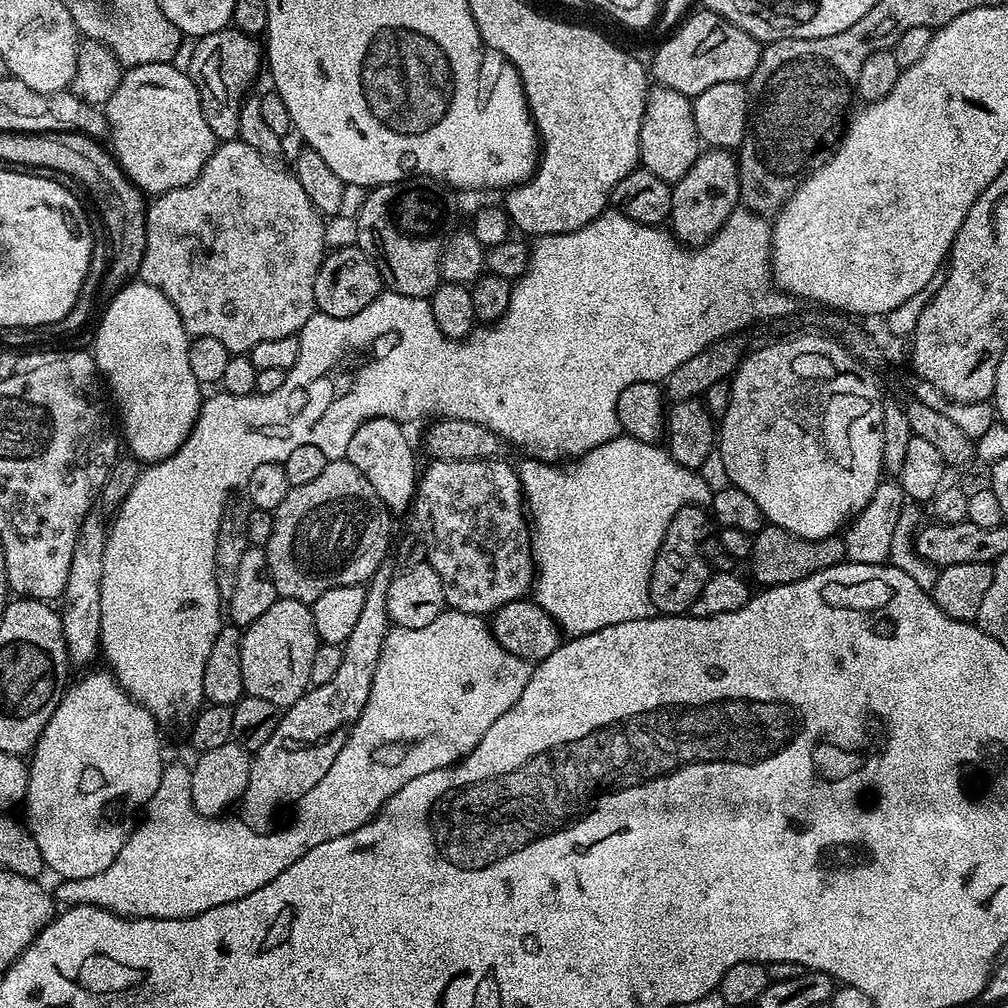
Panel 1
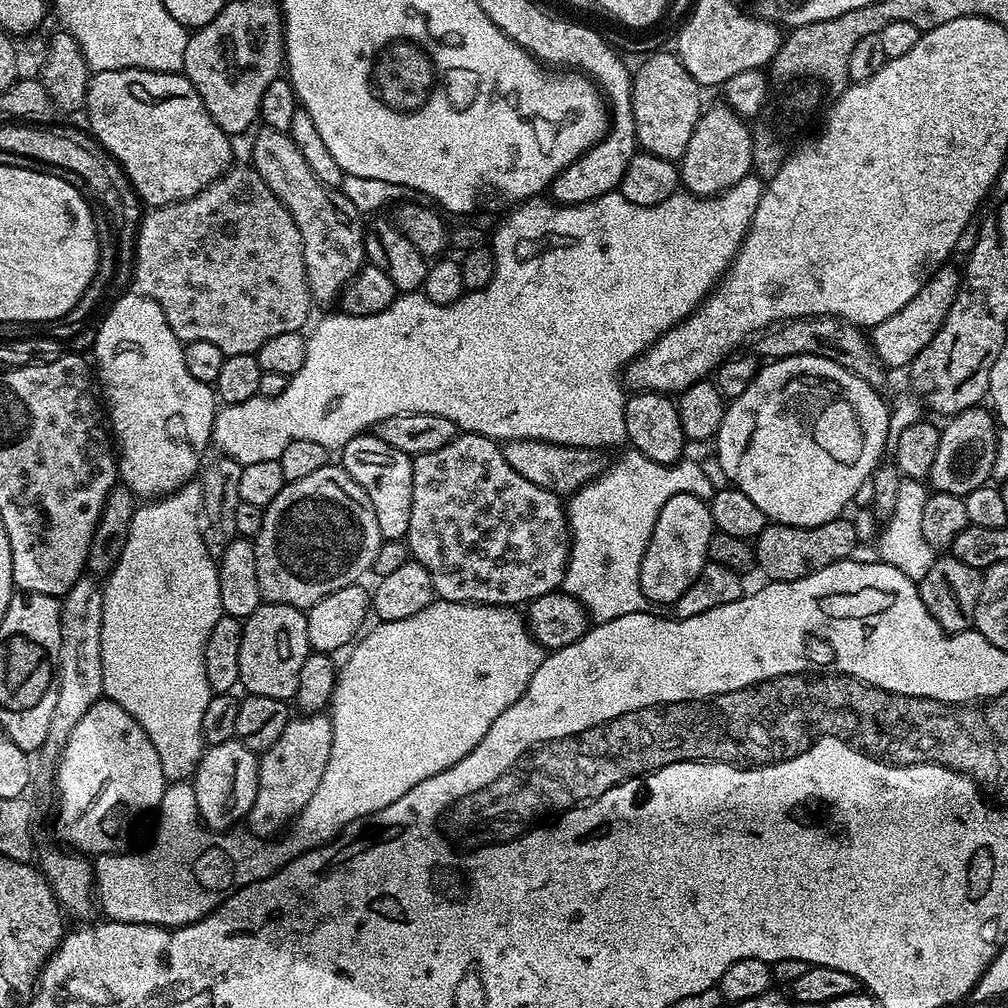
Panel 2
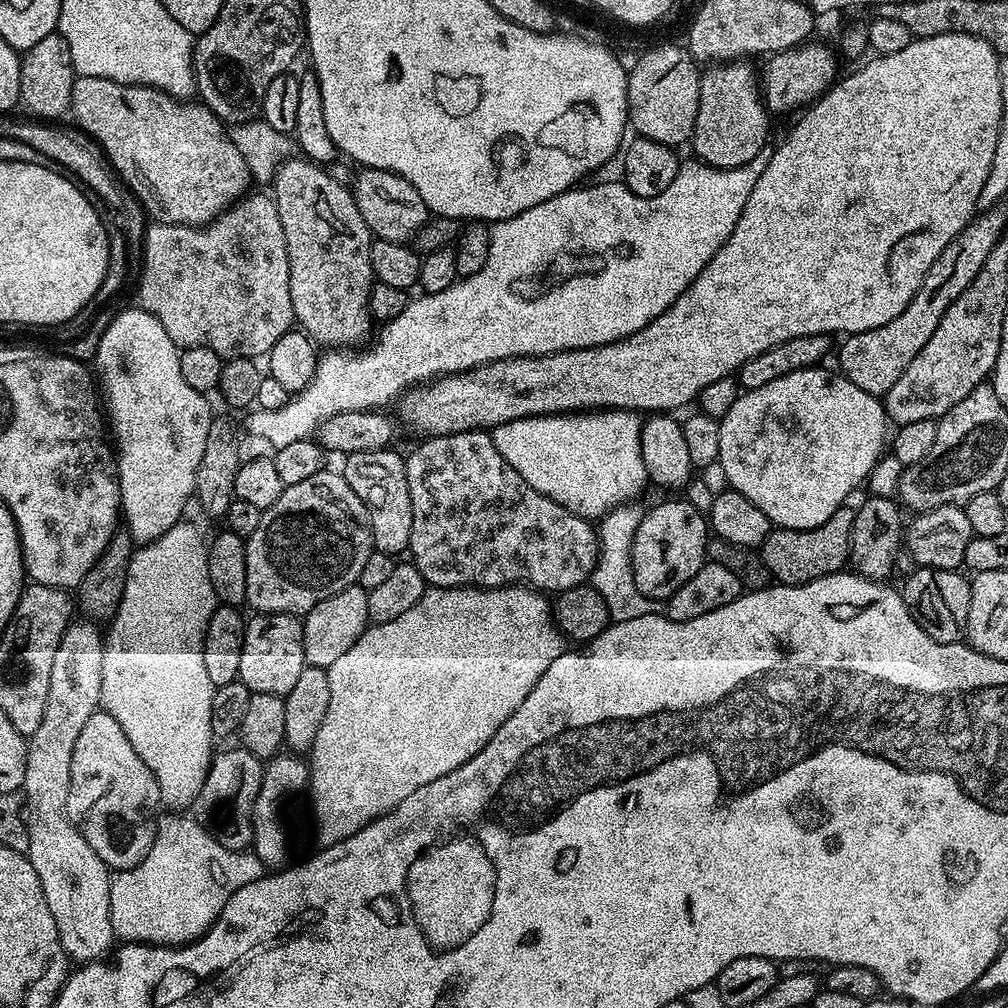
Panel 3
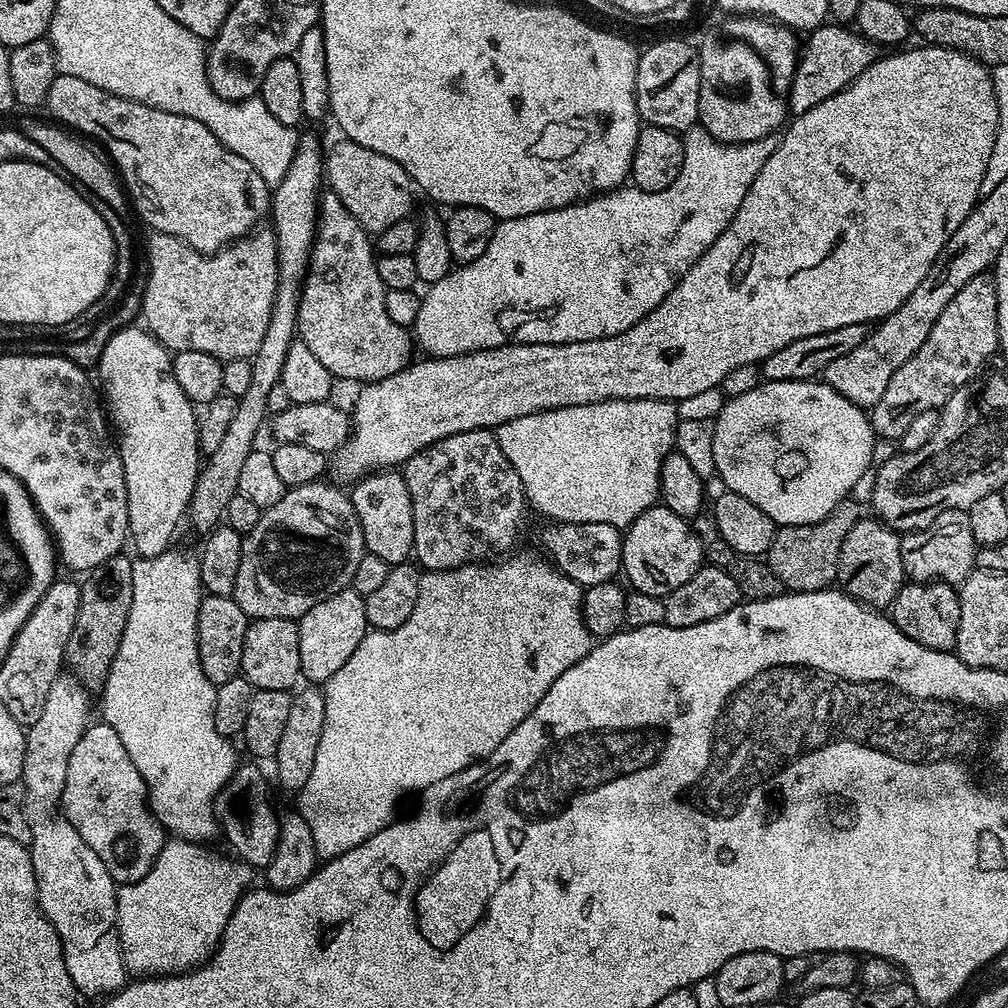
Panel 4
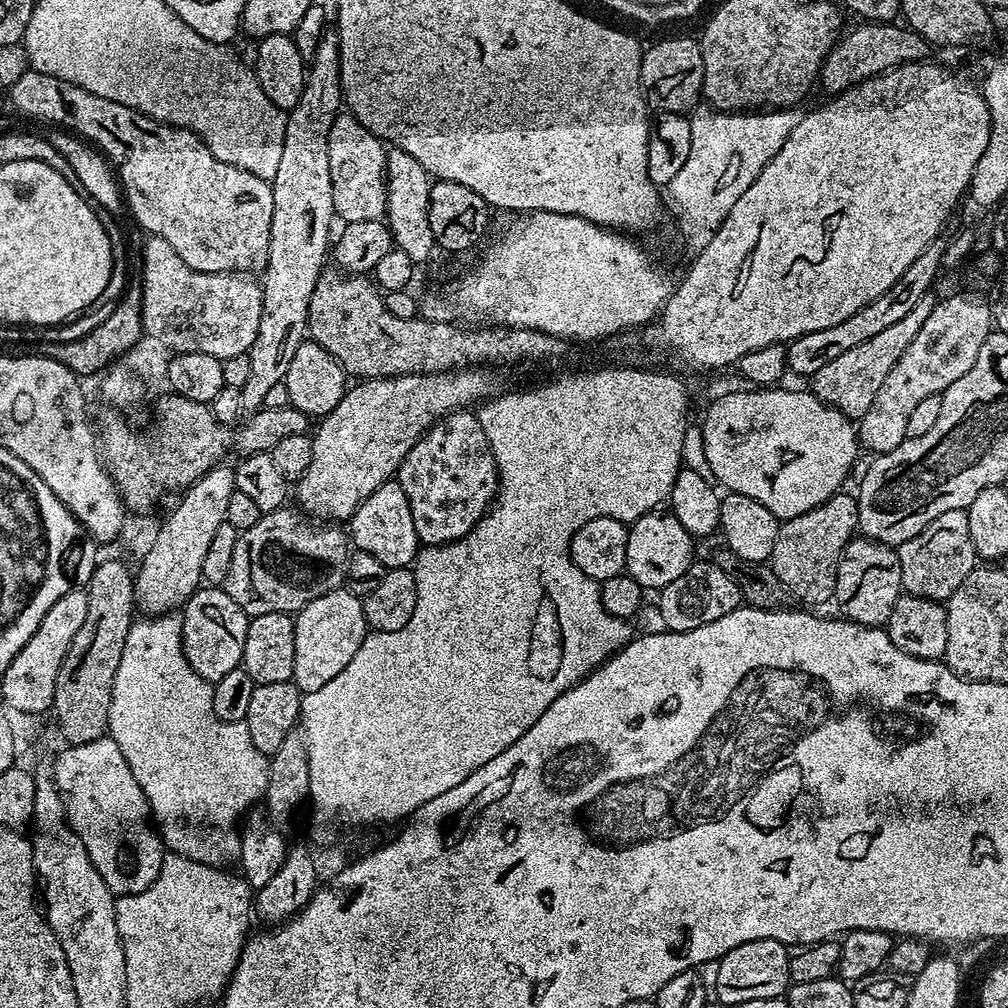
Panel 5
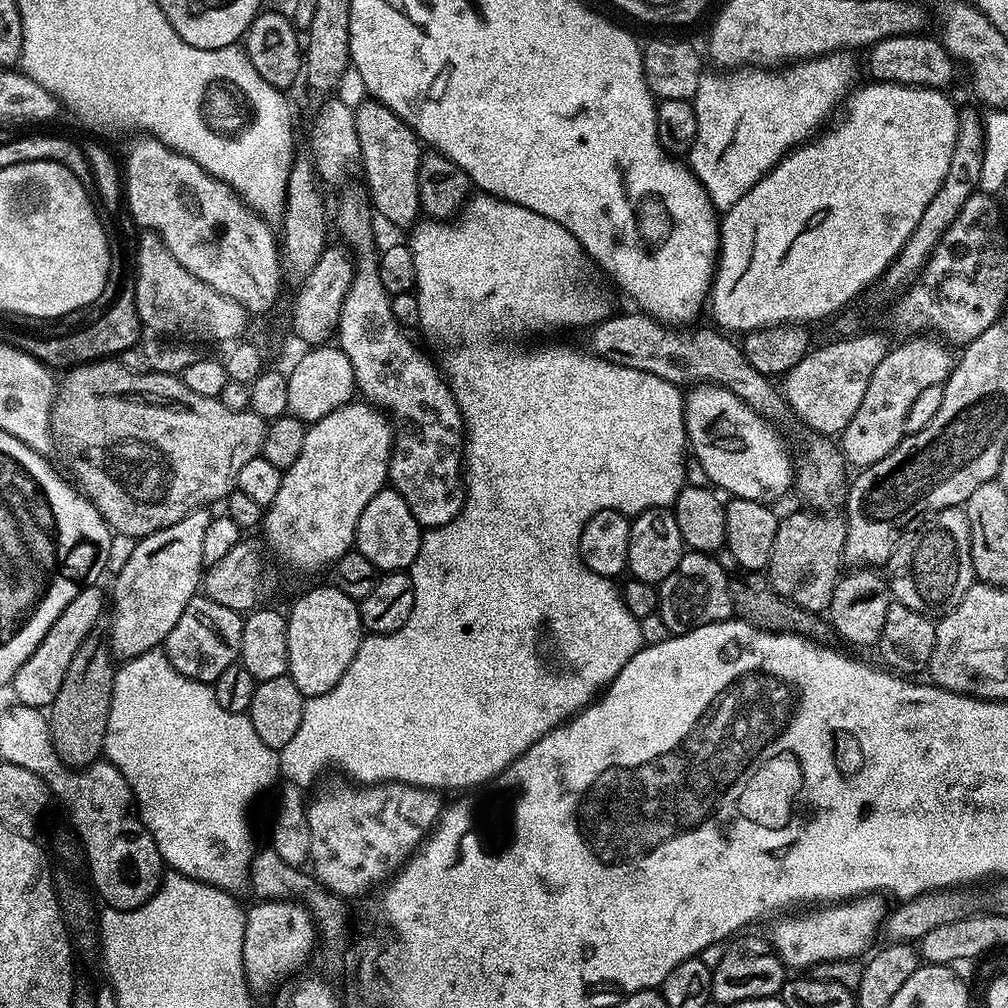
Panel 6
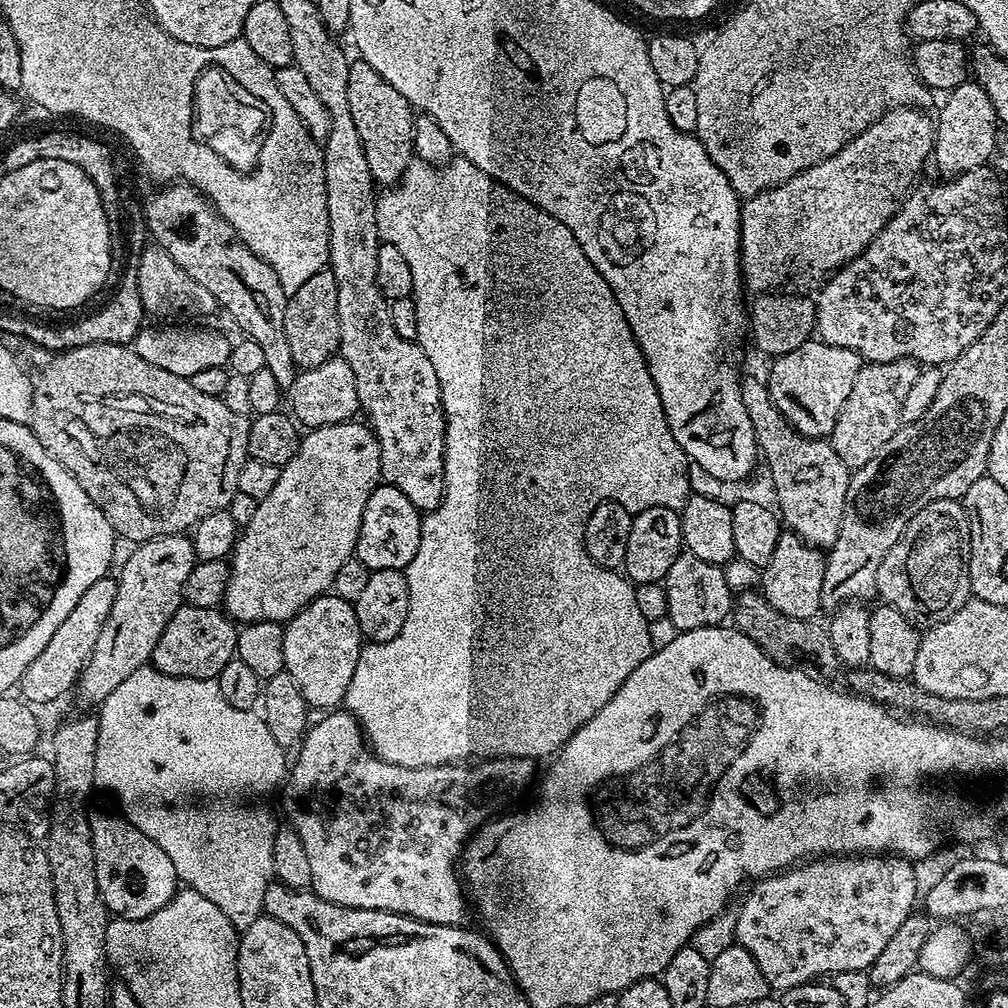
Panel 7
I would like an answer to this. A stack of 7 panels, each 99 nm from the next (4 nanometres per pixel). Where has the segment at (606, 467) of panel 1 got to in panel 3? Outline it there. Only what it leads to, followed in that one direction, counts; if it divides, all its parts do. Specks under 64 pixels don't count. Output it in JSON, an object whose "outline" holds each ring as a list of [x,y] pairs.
{"outline":[[[632,502],[621,504],[620,507],[606,513],[598,524],[600,557],[596,569],[592,572],[590,583],[598,590],[598,594],[602,594],[602,602],[606,602],[609,617],[613,621],[642,618],[655,613],[658,608],[657,601],[642,594],[642,590],[638,590],[638,582],[634,582],[632,543],[642,515],[641,509],[636,509],[636,506]]]}

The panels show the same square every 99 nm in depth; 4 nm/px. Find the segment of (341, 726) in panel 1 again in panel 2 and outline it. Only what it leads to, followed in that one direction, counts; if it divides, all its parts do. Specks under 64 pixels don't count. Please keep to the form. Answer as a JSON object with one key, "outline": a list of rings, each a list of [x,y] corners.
{"outline":[[[300,714],[297,717],[297,720],[296,717],[289,719],[278,742],[274,742],[274,746],[270,746],[259,757],[258,794],[246,817],[246,825],[251,835],[265,842],[279,837],[290,822],[299,816],[306,802],[314,798],[314,790],[318,790],[318,782],[322,782],[326,762],[330,762],[331,715]]]}

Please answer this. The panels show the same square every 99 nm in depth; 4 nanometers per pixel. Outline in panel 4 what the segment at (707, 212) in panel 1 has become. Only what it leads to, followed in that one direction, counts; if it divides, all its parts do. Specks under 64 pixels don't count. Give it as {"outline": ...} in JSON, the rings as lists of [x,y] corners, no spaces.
{"outline":[[[732,14],[724,19],[728,20],[710,29],[698,44],[698,124],[724,144],[745,144],[773,135],[789,115],[788,91],[796,73],[798,36],[785,24],[763,16]]]}

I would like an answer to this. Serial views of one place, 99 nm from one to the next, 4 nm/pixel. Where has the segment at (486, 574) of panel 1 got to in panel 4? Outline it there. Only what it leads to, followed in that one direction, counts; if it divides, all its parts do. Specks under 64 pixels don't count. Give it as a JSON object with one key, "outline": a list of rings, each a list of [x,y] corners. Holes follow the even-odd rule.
{"outline":[[[479,428],[478,430],[466,430],[462,434],[454,434],[450,438],[442,438],[430,446],[426,446],[418,454],[411,456],[402,465],[402,475],[406,482],[406,490],[410,490],[410,506],[414,510],[414,546],[412,551],[421,569],[437,572],[438,570],[461,568],[467,564],[488,562],[493,558],[500,558],[511,553],[517,547],[517,545],[515,546],[516,539],[519,538],[520,531],[528,524],[530,505],[527,498],[524,497],[524,484],[518,478],[518,470],[506,458],[506,454],[502,454],[502,446],[498,442],[495,431]],[[599,520],[585,524],[545,523],[540,540],[547,559],[555,564],[558,571],[575,584],[587,590],[602,582],[616,580],[622,572],[622,546],[624,537],[615,523]]]}

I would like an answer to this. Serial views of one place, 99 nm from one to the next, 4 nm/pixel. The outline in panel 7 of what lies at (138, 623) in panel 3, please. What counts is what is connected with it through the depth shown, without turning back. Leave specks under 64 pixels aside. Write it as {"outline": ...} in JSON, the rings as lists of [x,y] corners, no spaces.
{"outline":[[[145,666],[134,670],[130,678],[126,678],[106,698],[98,708],[98,744],[94,750],[94,778],[95,787],[100,788],[110,795],[116,796],[121,804],[124,819],[131,822],[146,838],[158,842],[170,862],[174,862],[177,881],[181,885],[194,889],[202,898],[210,898],[222,914],[230,918],[232,925],[238,930],[249,928],[252,923],[263,913],[264,899],[269,884],[273,883],[272,867],[274,866],[274,838],[278,831],[278,824],[272,821],[268,808],[260,804],[267,792],[272,792],[281,787],[286,779],[286,749],[274,742],[274,737],[266,726],[263,715],[255,711],[234,710],[226,698],[222,698],[222,690],[216,685],[215,679],[199,680],[193,676],[163,676],[156,668]]]}

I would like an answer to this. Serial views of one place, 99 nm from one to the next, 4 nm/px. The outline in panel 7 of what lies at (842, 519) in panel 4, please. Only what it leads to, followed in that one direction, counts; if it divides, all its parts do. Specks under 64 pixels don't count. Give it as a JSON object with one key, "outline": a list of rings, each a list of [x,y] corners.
{"outline":[[[791,530],[781,531],[778,546],[774,550],[774,558],[770,558],[770,562],[762,570],[761,576],[764,577],[761,578],[759,587],[762,589],[766,602],[770,602],[774,610],[790,618],[813,619],[817,615],[815,612],[821,611],[820,599],[825,563],[826,556],[823,551],[805,544]]]}

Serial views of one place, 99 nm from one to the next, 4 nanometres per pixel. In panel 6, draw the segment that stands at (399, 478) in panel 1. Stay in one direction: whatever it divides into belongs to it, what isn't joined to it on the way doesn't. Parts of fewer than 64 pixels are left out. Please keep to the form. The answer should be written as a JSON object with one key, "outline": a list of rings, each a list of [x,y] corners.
{"outline":[[[385,486],[370,502],[366,502],[366,510],[358,518],[355,551],[366,556],[381,573],[402,572],[411,569],[414,558],[420,549],[422,529],[420,523],[410,514],[410,506],[406,506],[406,498],[398,494],[391,486]]]}

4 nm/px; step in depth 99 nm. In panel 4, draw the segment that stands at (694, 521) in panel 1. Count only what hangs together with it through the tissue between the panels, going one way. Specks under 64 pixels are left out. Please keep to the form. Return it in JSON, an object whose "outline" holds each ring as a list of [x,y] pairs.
{"outline":[[[653,506],[647,508],[634,523],[627,525],[623,533],[624,545],[622,546],[622,572],[632,583],[631,587],[642,594],[659,596],[661,598],[670,595],[678,586],[683,586],[685,582],[690,582],[694,574],[705,563],[706,544],[700,536],[691,528],[689,521],[683,516],[674,514],[674,510],[663,506]]]}

